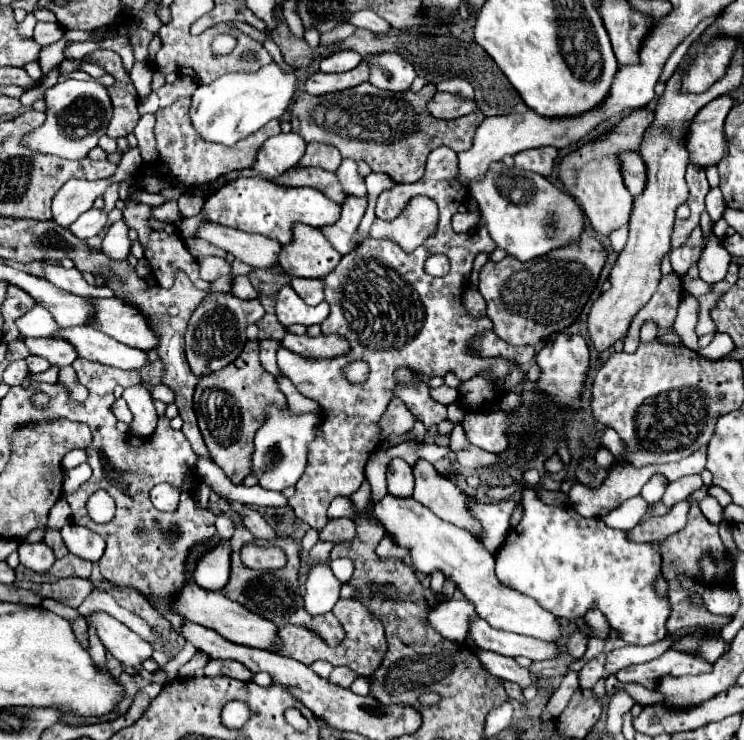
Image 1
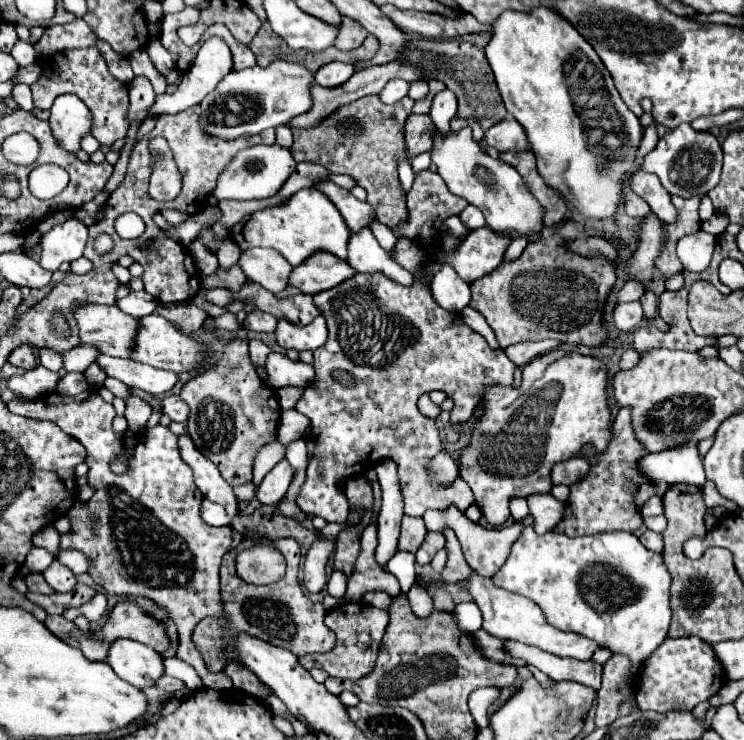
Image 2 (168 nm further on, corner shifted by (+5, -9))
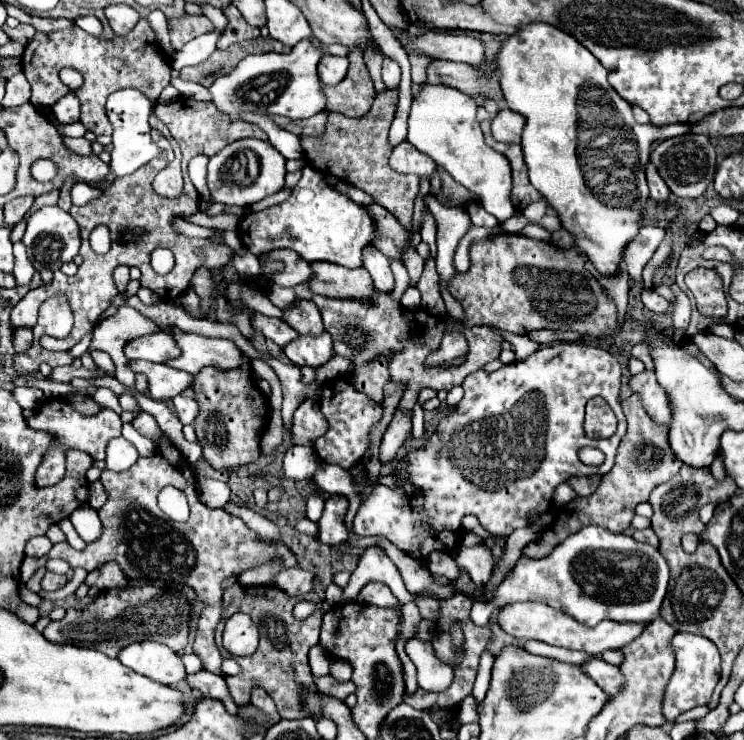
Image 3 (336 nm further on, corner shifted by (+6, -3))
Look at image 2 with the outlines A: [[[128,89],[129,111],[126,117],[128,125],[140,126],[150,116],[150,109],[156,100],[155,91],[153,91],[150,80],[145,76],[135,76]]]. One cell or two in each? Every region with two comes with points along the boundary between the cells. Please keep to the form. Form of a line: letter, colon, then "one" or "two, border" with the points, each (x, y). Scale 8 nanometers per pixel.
A: one

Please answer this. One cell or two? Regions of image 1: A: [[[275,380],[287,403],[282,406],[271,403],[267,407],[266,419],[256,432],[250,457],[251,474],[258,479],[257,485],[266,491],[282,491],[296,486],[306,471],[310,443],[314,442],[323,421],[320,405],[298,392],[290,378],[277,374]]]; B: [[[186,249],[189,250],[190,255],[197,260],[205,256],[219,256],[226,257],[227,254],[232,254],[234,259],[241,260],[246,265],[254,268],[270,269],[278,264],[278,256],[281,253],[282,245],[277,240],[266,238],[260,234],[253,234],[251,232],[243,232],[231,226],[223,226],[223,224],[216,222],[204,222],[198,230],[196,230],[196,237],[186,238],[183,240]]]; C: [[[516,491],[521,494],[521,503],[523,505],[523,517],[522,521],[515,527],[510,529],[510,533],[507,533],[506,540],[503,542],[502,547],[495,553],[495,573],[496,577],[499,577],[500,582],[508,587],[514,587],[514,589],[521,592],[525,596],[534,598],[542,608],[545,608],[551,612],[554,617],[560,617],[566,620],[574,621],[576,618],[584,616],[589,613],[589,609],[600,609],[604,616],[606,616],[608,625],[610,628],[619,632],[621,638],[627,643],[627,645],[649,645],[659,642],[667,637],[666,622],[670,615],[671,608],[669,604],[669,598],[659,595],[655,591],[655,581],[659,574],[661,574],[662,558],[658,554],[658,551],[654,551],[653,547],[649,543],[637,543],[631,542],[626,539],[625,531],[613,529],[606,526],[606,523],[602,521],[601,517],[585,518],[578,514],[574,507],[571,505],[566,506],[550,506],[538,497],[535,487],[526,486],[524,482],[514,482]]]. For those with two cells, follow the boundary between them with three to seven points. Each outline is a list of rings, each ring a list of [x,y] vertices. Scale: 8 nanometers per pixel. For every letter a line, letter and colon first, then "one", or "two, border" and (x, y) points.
A: two, border (287, 403), (289, 409), (296, 413), (320, 411)
B: two, border (196, 237), (209, 241), (227, 253)
C: one

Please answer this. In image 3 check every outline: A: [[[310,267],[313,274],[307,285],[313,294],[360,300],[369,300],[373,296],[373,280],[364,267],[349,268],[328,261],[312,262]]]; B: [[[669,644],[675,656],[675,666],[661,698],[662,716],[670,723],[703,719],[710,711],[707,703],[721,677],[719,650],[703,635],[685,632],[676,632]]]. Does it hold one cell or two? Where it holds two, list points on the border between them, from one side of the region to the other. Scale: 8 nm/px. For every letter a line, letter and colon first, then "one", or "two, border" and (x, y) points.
A: one
B: two, border (706, 705), (700, 704), (682, 712), (674, 720), (675, 722)

